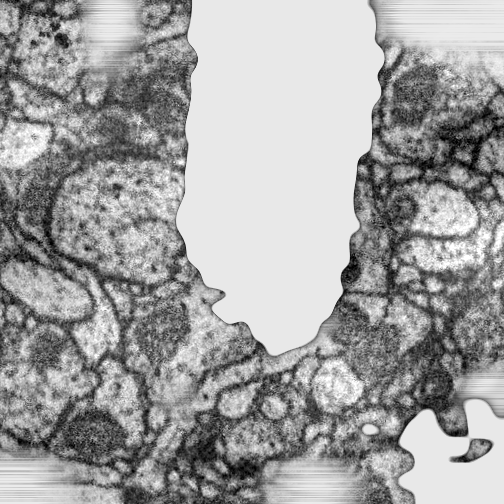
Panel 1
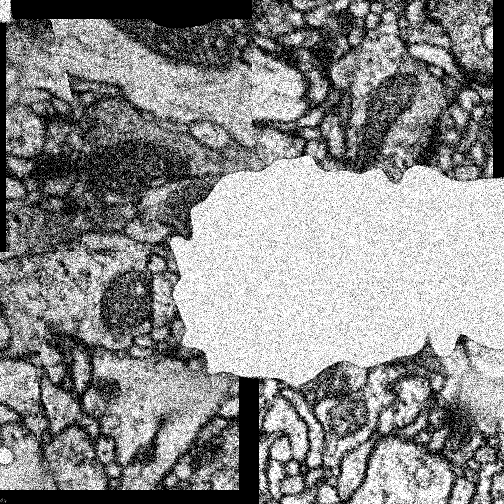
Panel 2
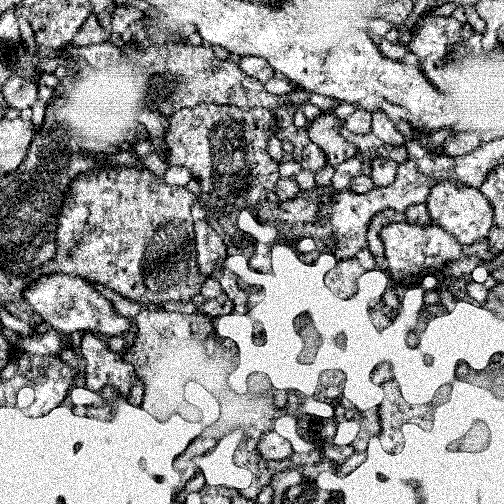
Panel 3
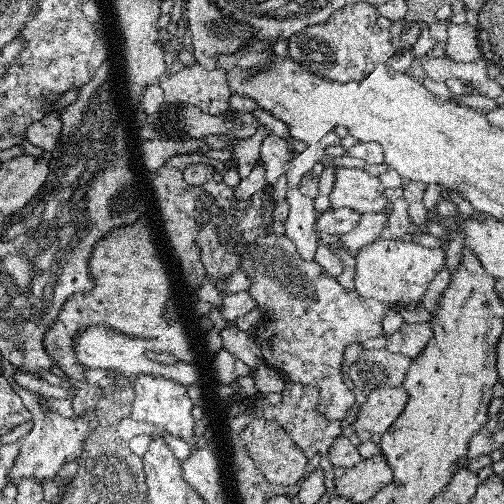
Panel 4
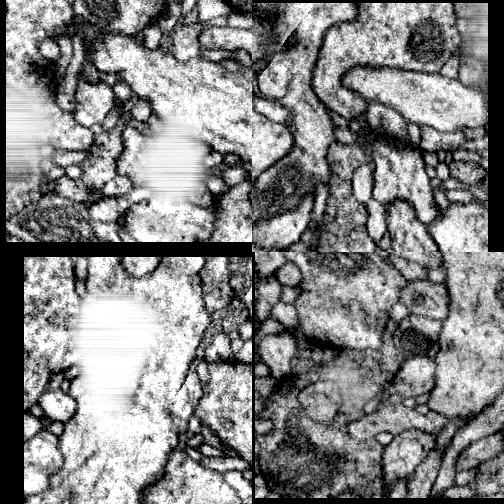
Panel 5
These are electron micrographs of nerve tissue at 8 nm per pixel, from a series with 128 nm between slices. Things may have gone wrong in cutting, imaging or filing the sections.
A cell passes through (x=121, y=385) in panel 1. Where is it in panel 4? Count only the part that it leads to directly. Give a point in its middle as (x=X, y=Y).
(x=173, y=498)

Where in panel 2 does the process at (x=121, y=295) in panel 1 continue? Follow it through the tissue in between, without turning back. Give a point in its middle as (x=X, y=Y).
(x=81, y=371)

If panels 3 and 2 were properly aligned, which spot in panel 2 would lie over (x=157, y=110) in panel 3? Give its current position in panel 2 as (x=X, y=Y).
(x=126, y=192)

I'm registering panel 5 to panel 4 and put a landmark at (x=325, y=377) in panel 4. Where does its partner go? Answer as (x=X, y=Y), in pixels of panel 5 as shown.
(x=371, y=342)

